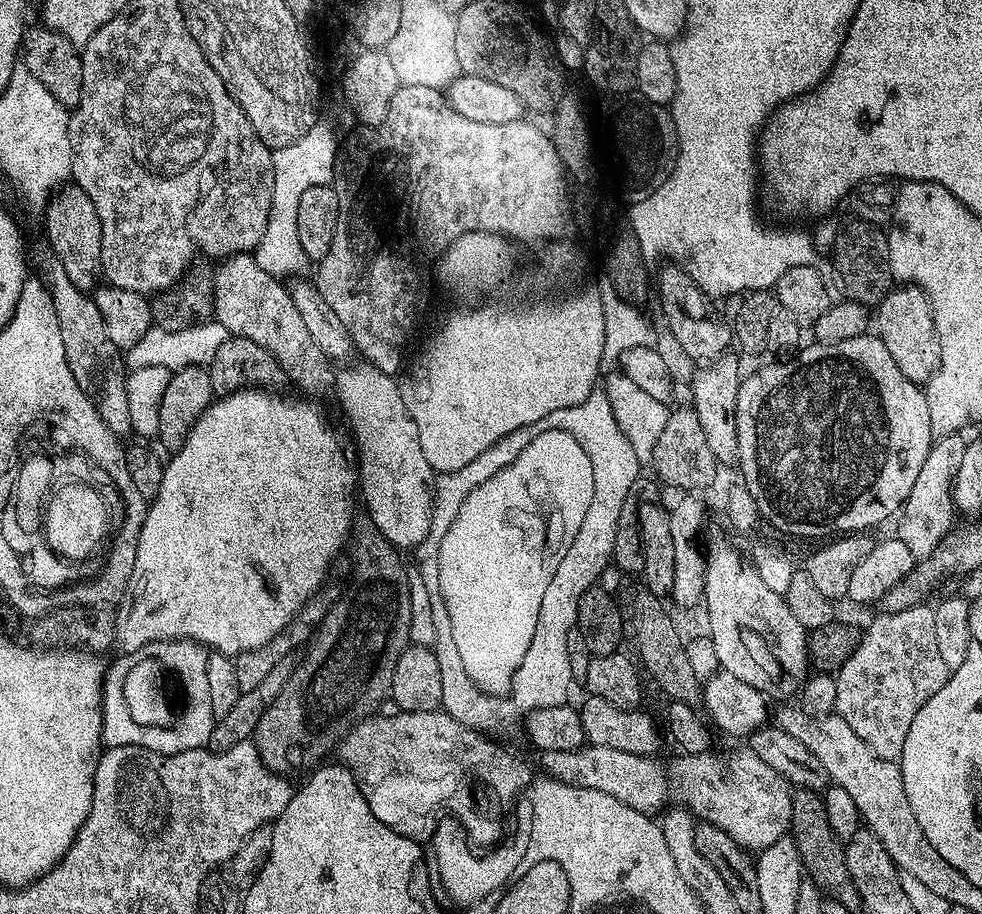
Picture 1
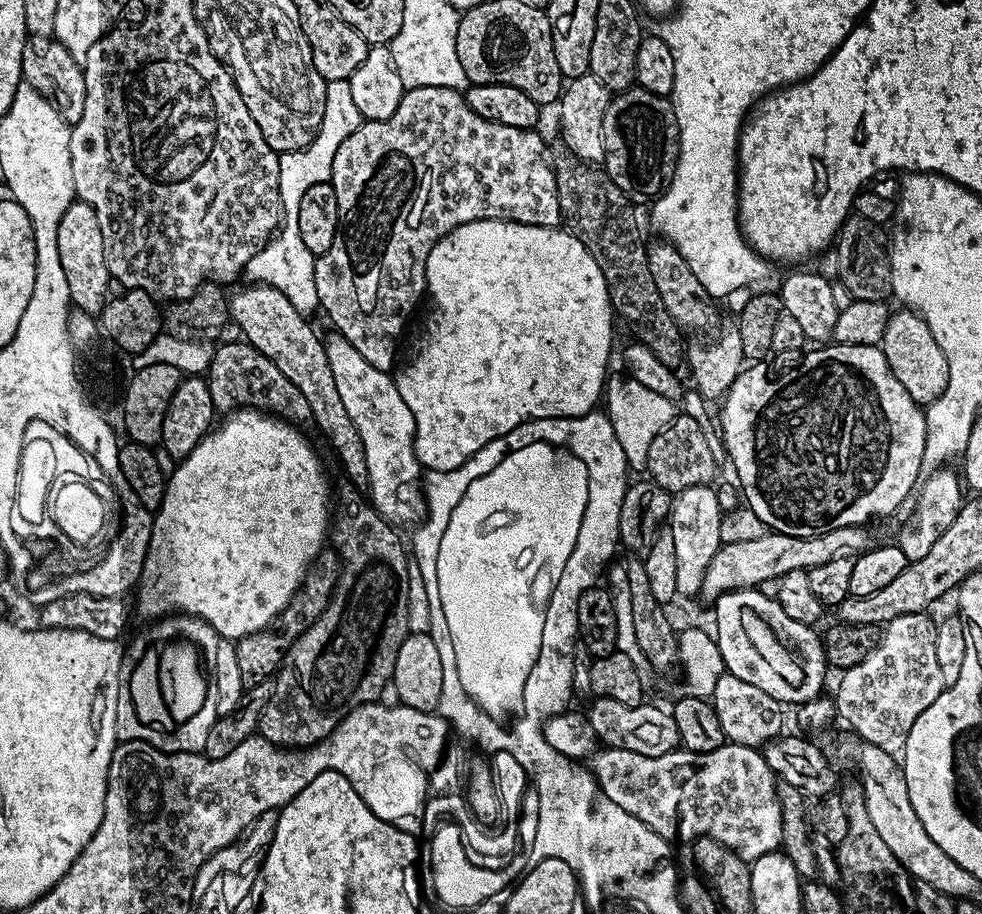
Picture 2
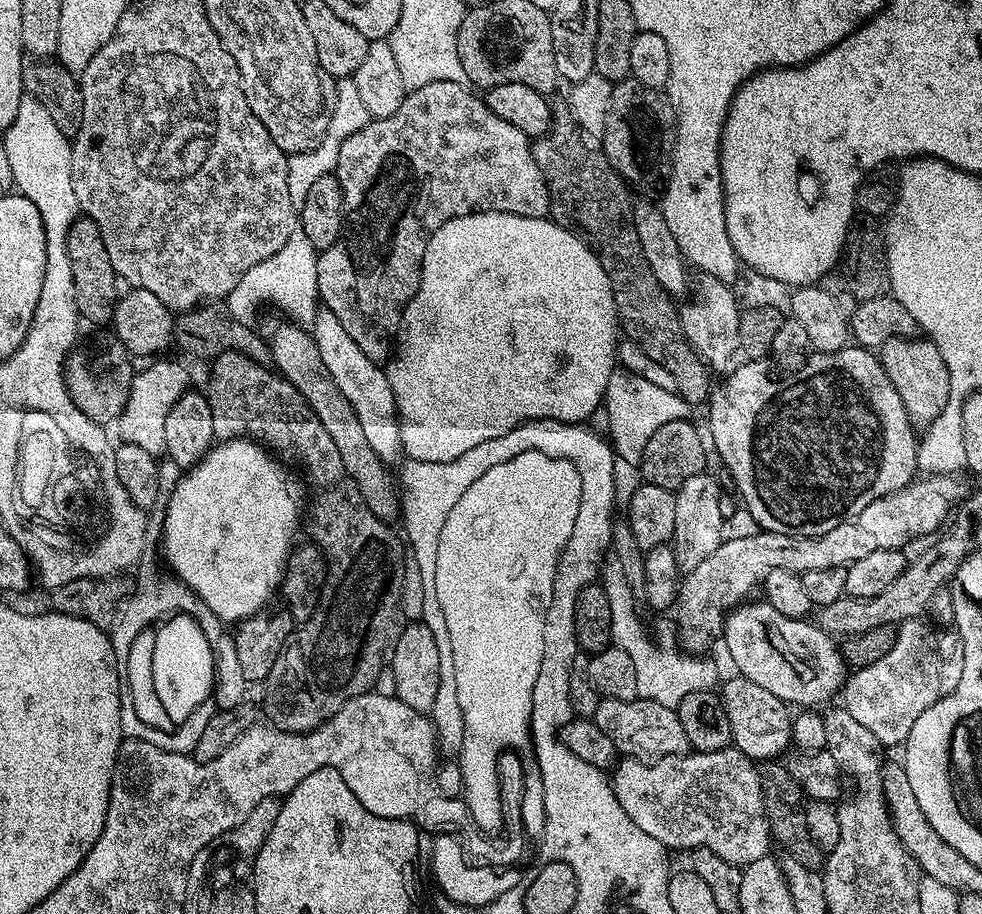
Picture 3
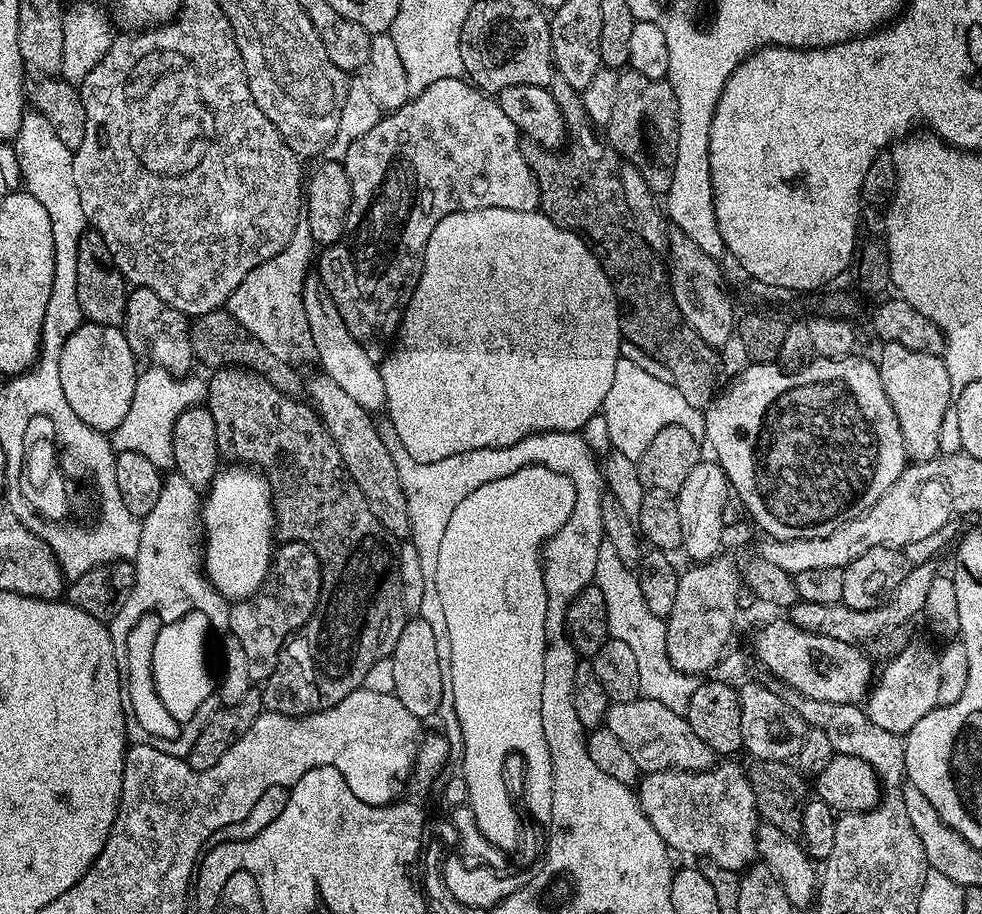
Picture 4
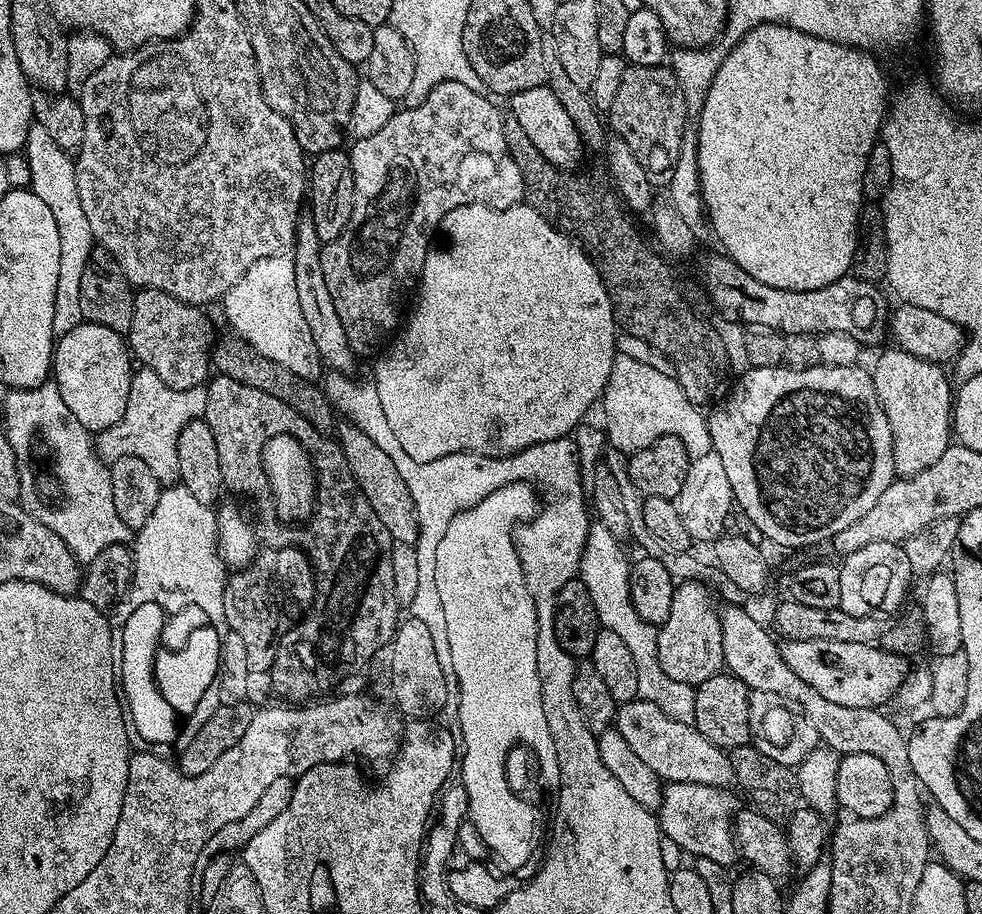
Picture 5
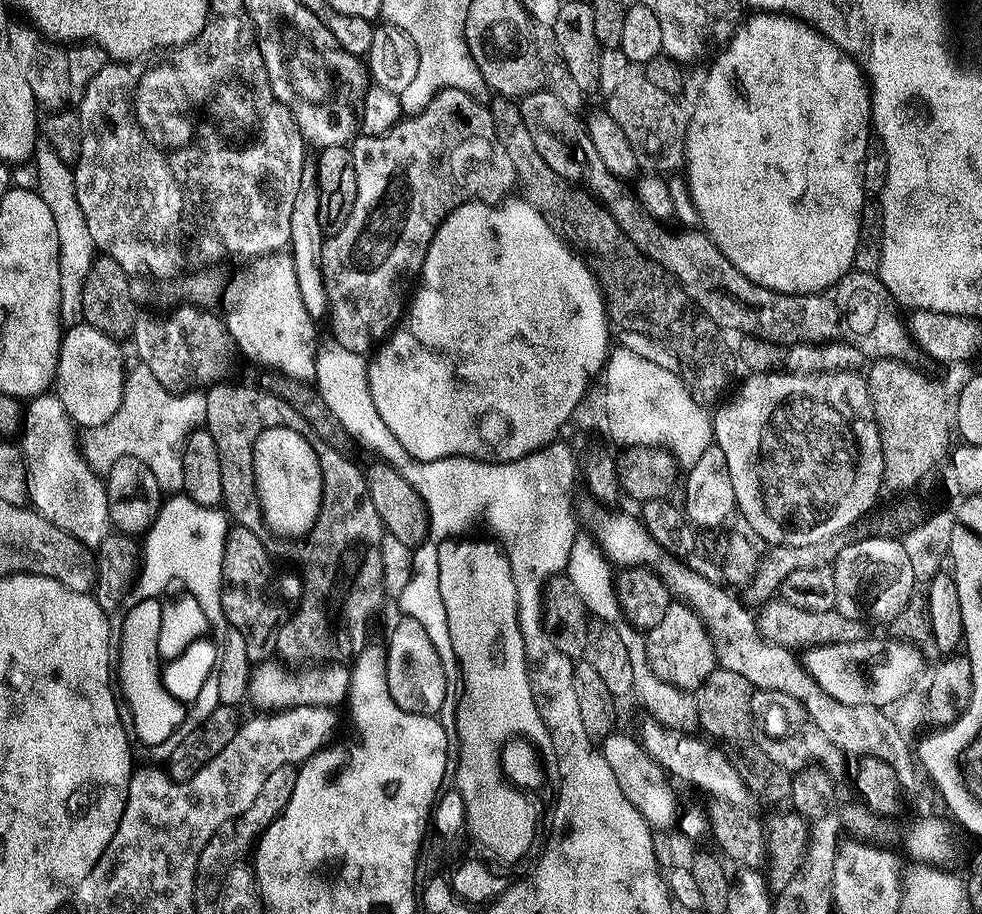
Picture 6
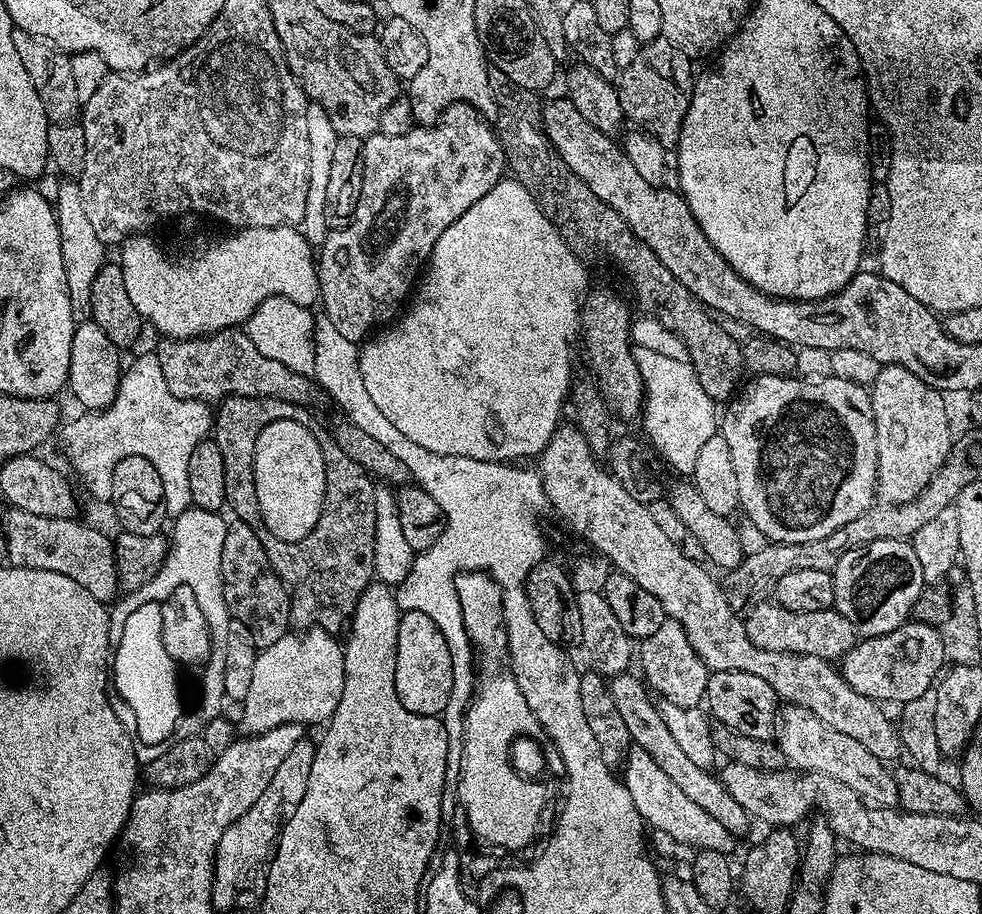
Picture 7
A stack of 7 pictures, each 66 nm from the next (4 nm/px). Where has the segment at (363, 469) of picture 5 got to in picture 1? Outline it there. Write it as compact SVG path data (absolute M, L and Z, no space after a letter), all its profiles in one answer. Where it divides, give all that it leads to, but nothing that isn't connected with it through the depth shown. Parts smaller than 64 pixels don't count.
M241 254L230 256L219 261L216 273L210 276L211 306L215 323L225 333L250 338L250 342L258 342L262 350L266 350L282 366L285 377L301 388L308 398L320 398L333 391L334 364L322 354L310 338L298 310L294 307L291 293L283 288L281 281L275 276L266 274L262 266L258 266L255 255Z

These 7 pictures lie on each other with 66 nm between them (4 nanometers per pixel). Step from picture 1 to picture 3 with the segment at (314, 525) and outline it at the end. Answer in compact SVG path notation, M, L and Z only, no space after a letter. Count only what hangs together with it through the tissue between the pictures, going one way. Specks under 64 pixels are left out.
M251 438L226 440L217 443L193 468L187 469L184 476L176 484L176 489L168 496L168 509L164 512L164 560L169 564L171 575L184 583L195 596L212 611L213 617L219 620L232 620L239 622L250 618L261 608L265 607L277 595L284 579L288 558L297 543L296 531L302 528L302 504L300 508L300 484L279 464L281 461L262 444L257 444Z

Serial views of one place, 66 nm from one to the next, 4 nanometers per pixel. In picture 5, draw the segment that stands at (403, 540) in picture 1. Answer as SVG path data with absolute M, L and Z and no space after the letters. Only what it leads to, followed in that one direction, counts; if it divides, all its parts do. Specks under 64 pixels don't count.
M312 220L296 221L296 239L290 255L294 262L294 286L298 290L298 306L302 306L302 318L306 318L306 326L310 326L310 334L314 334L314 346L318 350L321 361L336 368L348 370L354 359L352 347L348 345L345 331L342 330L341 319L334 310L334 298L330 298L330 290L326 287L326 278L322 275L320 253L322 245L318 238L318 230L314 230Z

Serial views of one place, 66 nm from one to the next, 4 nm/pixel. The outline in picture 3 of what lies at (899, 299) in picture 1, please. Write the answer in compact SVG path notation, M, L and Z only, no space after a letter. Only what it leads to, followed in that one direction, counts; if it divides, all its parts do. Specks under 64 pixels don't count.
M903 334L891 336L885 344L880 345L878 355L886 370L886 378L890 378L894 390L898 390L902 404L906 406L910 422L917 429L925 430L938 418L947 404L950 374L947 373L946 362L939 353L938 346L927 338L920 339L911 340Z

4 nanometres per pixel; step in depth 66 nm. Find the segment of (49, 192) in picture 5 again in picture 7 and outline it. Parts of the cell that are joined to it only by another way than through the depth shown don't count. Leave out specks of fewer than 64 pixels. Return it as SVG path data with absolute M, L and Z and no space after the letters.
M64 182L64 185L54 195L56 209L56 221L60 231L62 242L62 262L66 266L66 286L70 294L70 306L77 322L91 321L90 310L90 286L94 286L94 274L106 262L106 246L98 238L94 225L86 215L86 209L82 202L82 190L79 183Z

